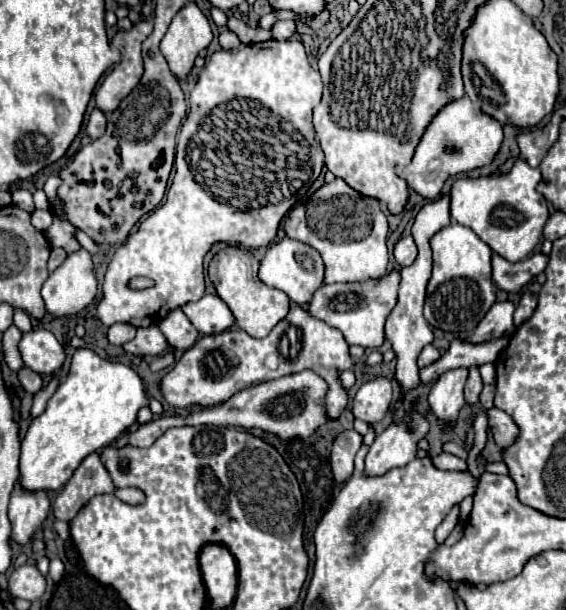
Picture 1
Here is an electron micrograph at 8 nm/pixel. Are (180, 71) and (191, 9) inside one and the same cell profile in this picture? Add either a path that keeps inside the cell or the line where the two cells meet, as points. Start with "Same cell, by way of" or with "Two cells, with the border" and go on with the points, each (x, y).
Same cell, by way of (185, 52)

